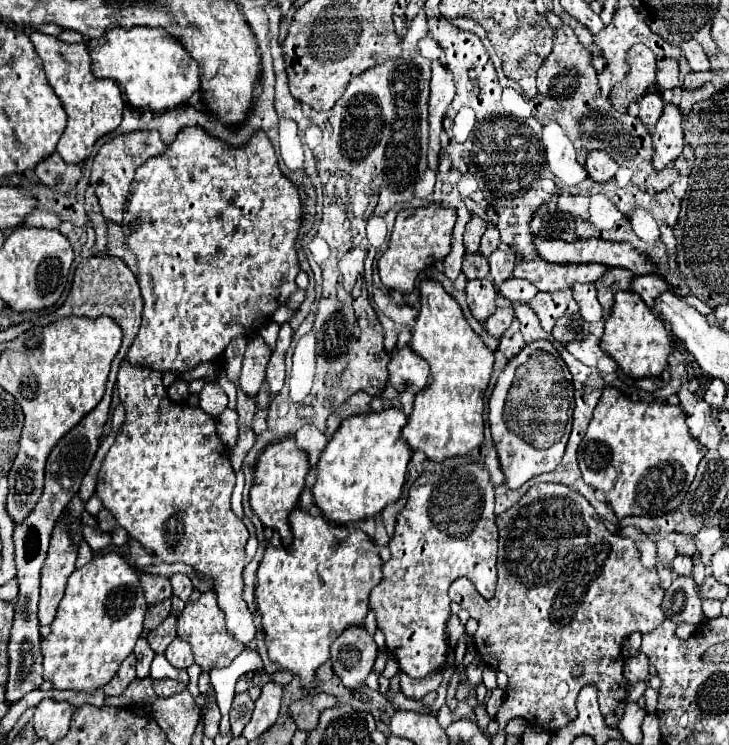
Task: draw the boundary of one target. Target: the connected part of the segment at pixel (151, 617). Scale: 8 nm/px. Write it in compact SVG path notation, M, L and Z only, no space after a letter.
M161 601L157 605L149 605L147 615L145 615L145 629L155 629L171 611L171 603L169 601Z

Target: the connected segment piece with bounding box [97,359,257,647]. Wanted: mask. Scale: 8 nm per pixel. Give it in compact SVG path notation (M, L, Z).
M127 359L121 363L119 367L119 375L117 375L117 395L121 399L121 405L125 407L125 423L119 431L119 435L115 437L115 443L111 445L109 453L107 453L107 459L103 459L101 463L101 469L99 469L99 479L97 479L97 495L101 497L103 507L107 507L117 523L129 533L129 536L141 543L145 549L151 549L155 555L161 557L161 561L165 563L175 563L175 561L183 561L187 565L191 565L195 571L203 573L203 575L209 575L217 581L215 585L215 591L219 595L219 607L225 611L225 619L227 619L227 631L229 635L243 643L245 647L255 639L255 625L253 625L253 615L249 613L247 609L247 603L243 601L243 567L245 567L245 543L247 543L247 537L249 537L249 531L245 527L245 523L241 519L235 517L235 513L231 511L231 491L235 487L235 479L231 479L233 475L233 469L228 459L228 453L224 453L226 450L222 447L219 436L215 433L215 427L213 427L213 419L205 415L203 409L191 409L189 405L175 405L169 395L167 395L167 387L163 385L163 373L153 369L153 367L145 367L145 365L131 365Z

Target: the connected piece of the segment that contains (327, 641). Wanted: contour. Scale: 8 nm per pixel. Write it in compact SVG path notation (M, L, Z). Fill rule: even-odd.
M293 509L293 543L283 547L275 533L257 569L255 601L263 617L269 659L309 689L317 669L329 659L329 645L351 625L361 625L369 611L369 593L381 581L381 559L373 541L355 527L341 527Z

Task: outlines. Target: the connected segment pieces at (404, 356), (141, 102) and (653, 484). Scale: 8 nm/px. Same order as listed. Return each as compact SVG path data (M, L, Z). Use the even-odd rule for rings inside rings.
M409 345L393 351L389 363L389 383L397 391L419 393L429 377L429 365L423 357L419 357Z
M115 27L107 31L91 47L95 75L113 79L125 91L125 99L131 107L165 111L179 103L187 103L189 97L201 91L201 73L197 61L183 49L179 37L165 33L163 29L131 27L129 31Z
M605 387L579 445L579 469L587 485L605 493L617 519L663 517L683 503L703 455L705 447L689 435L681 407L633 403L619 389Z

